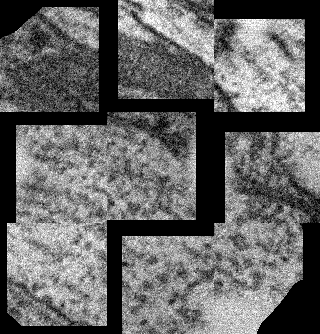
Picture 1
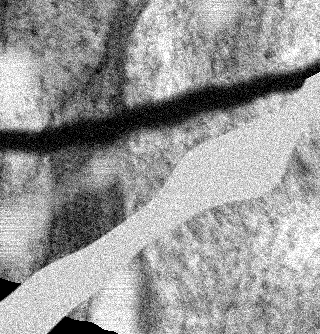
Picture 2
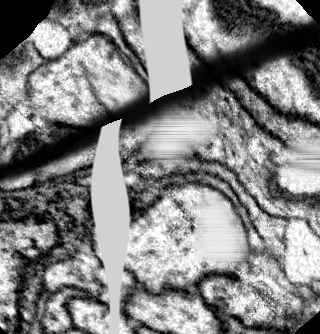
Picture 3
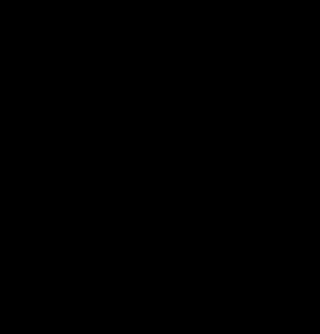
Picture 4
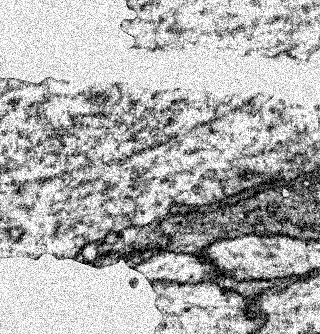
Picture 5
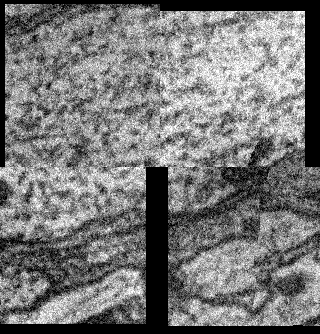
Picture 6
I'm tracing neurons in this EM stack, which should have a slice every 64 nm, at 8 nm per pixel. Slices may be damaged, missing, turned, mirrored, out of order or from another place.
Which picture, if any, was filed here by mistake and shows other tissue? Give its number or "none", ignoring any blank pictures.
3

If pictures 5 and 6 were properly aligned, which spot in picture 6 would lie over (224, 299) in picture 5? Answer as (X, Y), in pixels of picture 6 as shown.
(213, 314)

